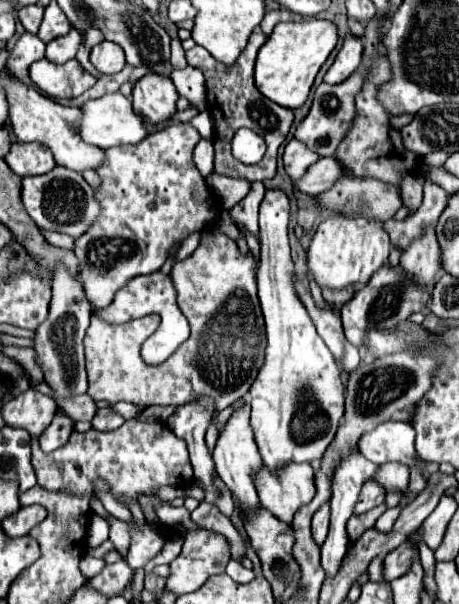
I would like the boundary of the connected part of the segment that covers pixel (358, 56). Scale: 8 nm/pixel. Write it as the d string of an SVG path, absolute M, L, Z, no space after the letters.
M346 36L342 50L338 52L334 64L330 66L330 70L324 76L324 82L338 84L338 82L344 82L346 78L350 78L350 74L354 74L362 62L362 52L364 52L362 40L354 38L354 36Z

